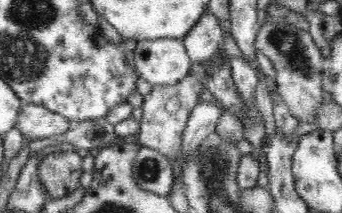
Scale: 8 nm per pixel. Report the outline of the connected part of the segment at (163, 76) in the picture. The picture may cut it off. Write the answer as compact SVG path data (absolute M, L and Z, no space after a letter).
M181 39L139 41L134 54L137 73L153 86L173 86L190 74L191 58Z

